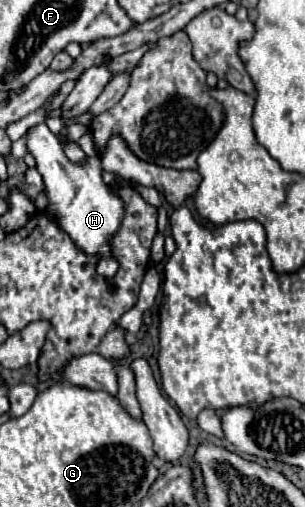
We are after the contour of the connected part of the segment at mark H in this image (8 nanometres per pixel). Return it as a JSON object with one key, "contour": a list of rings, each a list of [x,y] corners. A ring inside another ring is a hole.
{"contour":[[[37,124],[29,130],[27,148],[33,154],[37,170],[45,182],[47,206],[43,208],[43,212],[51,214],[51,218],[57,220],[59,228],[69,234],[69,238],[81,252],[99,258],[97,272],[105,278],[107,284],[111,284],[119,270],[119,262],[113,254],[111,240],[121,228],[125,202],[115,190],[111,190],[103,182],[101,160],[97,156],[87,156],[83,162],[71,162],[65,156],[59,138],[47,128],[47,124]]]}

